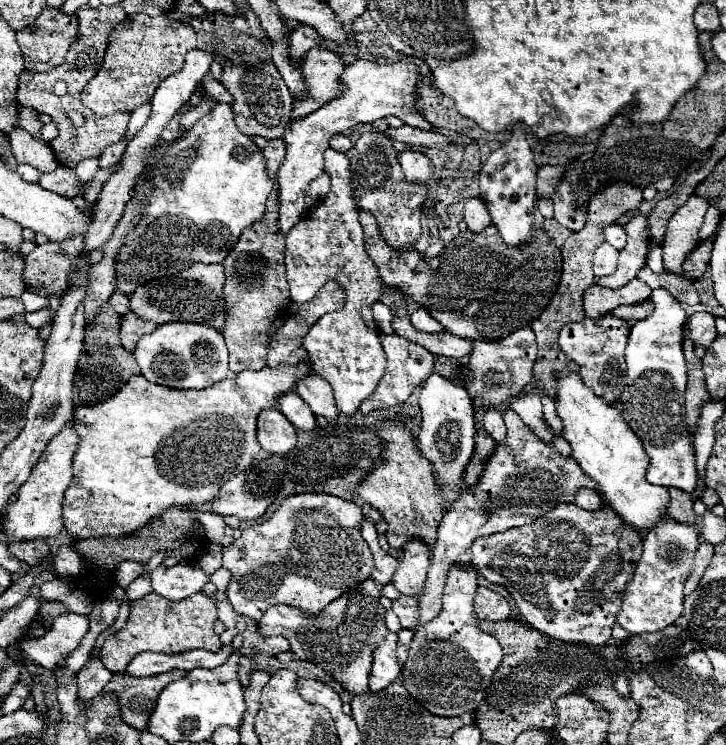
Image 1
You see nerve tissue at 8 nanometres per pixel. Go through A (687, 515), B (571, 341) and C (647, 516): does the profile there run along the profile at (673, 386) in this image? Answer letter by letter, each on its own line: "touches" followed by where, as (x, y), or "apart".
A: touches (680, 489)
B: touches (625, 363)
C: touches (643, 449)

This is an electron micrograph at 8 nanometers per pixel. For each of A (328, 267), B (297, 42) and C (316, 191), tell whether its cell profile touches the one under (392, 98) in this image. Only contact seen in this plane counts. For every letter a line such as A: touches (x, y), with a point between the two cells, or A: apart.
A: touches (298, 221)
B: apart
C: touches (311, 182)

